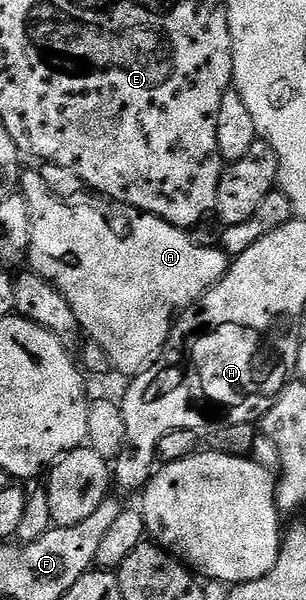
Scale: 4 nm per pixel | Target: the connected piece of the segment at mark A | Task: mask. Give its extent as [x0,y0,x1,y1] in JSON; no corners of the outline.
[19,171,231,378]

